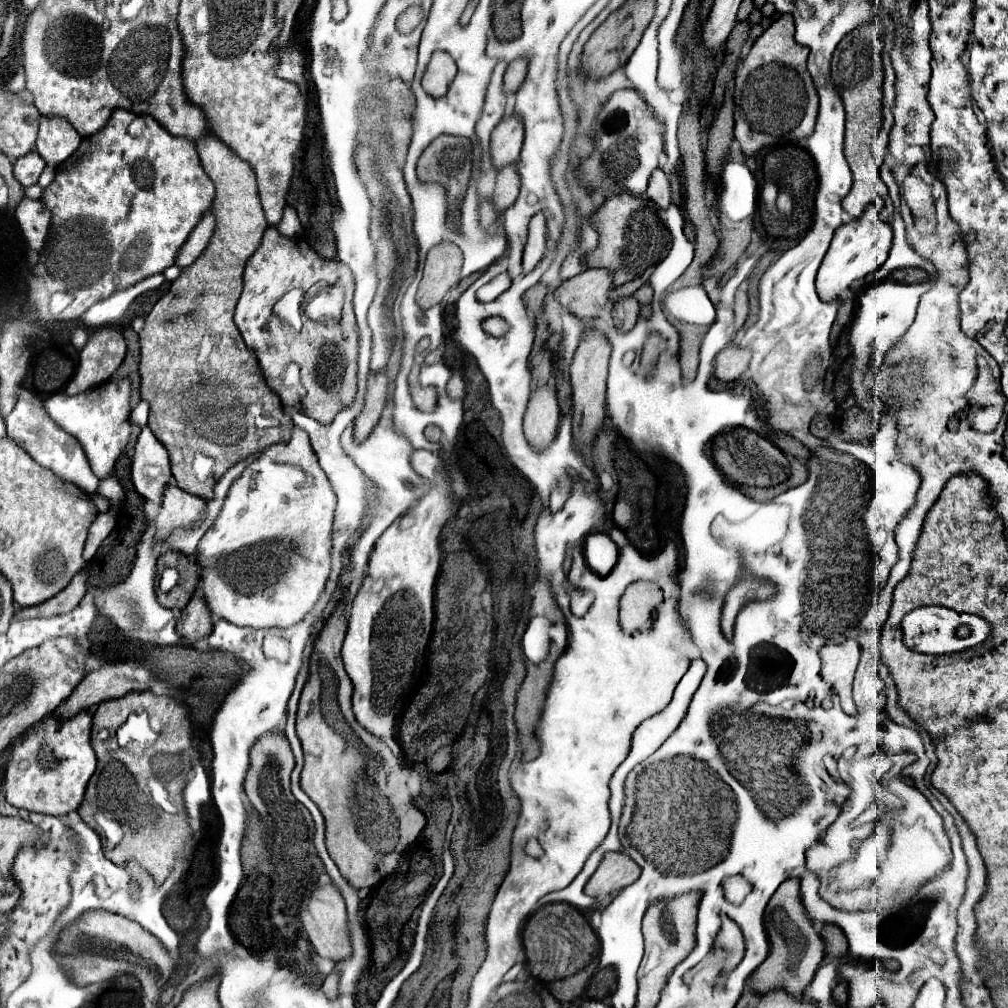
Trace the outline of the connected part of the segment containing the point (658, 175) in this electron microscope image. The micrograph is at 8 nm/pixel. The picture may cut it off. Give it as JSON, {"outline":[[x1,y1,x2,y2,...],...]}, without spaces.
{"outline":[[655,170,651,174,651,180,649,180,649,186,647,186,647,192,645,196,649,200,653,200,659,208,667,208,671,204,671,186,669,186,669,180,667,176,663,174,663,170]]}

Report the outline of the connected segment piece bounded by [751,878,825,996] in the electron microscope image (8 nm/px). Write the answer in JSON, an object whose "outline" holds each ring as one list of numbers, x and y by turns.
{"outline":[[785,880,765,908,765,932,769,936,769,956,751,974,751,988,755,992,767,992,767,988,787,988,791,996,803,996,807,984,813,980,817,966,823,962,823,942,815,932,811,920,805,916,799,900,799,880]]}

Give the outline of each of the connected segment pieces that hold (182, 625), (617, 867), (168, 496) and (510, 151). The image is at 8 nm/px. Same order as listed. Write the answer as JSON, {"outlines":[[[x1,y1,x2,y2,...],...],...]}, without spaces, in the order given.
{"outlines":[[[195,594,189,604,181,610,181,616,177,620,177,634,185,638,187,642,195,642,199,638,205,638,211,634,213,624,209,618,207,604,201,594]],[[607,852,595,874,589,878,585,892,593,898,609,896,633,884,639,878,639,874,641,868,629,856,625,856,623,852]],[[169,484,167,492,163,492,161,512,155,520,155,526,157,526,155,538,165,540,175,528,195,524,203,514,203,510,205,510,203,498,185,492,175,484]],[[509,116,497,124,491,134,491,162,493,166,505,168,507,164,515,164,523,144,523,128,515,116]]]}

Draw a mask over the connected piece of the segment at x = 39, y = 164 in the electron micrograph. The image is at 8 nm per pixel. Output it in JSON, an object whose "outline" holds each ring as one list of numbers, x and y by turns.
{"outline":[[29,152,13,162,13,176,23,188,29,188,37,184,37,178,41,176,43,168,45,168,43,158,37,152]]}

